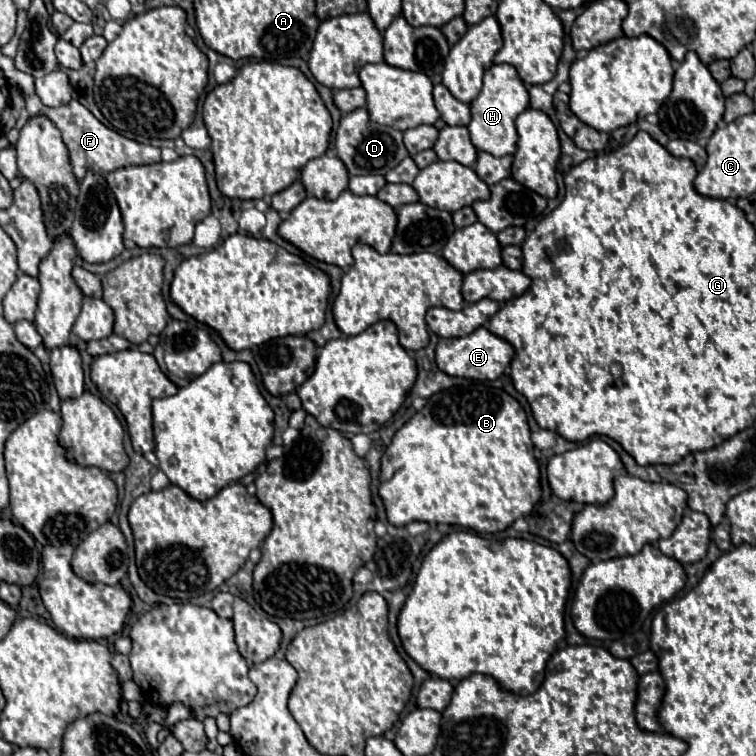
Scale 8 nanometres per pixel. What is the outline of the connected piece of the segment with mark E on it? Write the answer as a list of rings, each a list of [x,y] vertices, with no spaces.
[[[479,327],[477,331],[473,331],[471,335],[465,337],[457,337],[457,339],[441,339],[437,343],[435,349],[435,361],[437,367],[453,377],[467,377],[467,379],[479,379],[479,381],[487,381],[487,379],[497,379],[503,375],[505,367],[511,363],[515,355],[515,349],[511,343],[507,343],[505,339],[493,335],[489,329]]]

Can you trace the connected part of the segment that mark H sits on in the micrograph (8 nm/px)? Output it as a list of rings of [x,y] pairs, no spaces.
[[[493,65],[483,75],[483,89],[477,99],[471,101],[471,123],[469,133],[471,141],[479,151],[493,153],[495,157],[515,153],[517,149],[517,129],[515,119],[529,107],[529,93],[515,71],[513,65]]]

